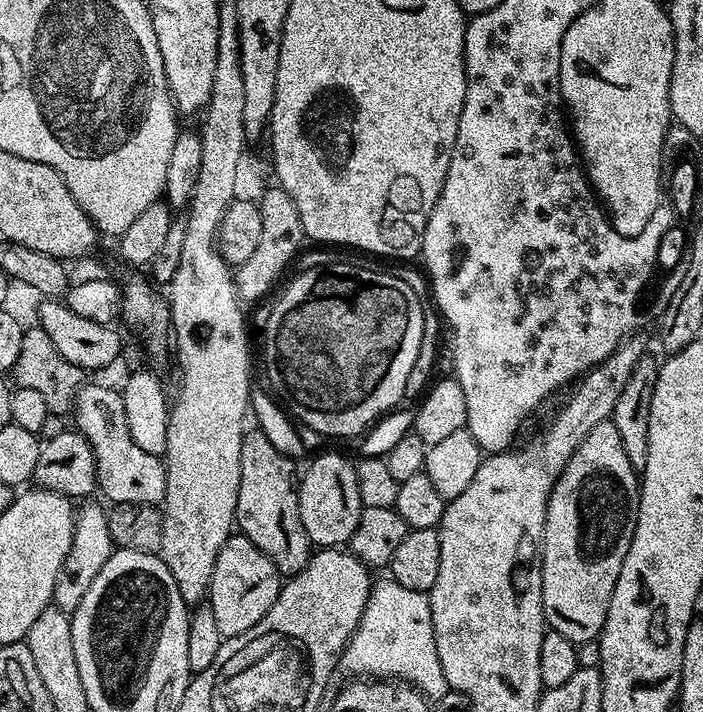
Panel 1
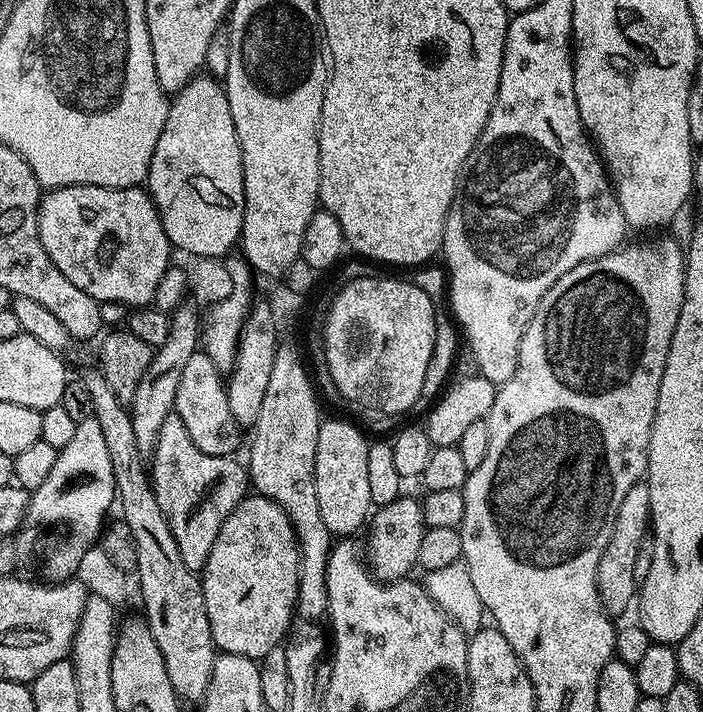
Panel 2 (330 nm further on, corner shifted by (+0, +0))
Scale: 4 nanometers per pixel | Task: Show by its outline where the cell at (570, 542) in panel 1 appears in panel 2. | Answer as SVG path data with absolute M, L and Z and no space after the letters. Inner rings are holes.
M641 482L630 486L626 498L622 498L622 506L618 510L616 532L610 538L606 550L602 554L602 562L598 566L598 594L602 606L609 614L624 612L628 603L633 603L638 586L634 582L634 562L638 562L638 546L649 539L652 511L650 510L650 490L647 483Z

